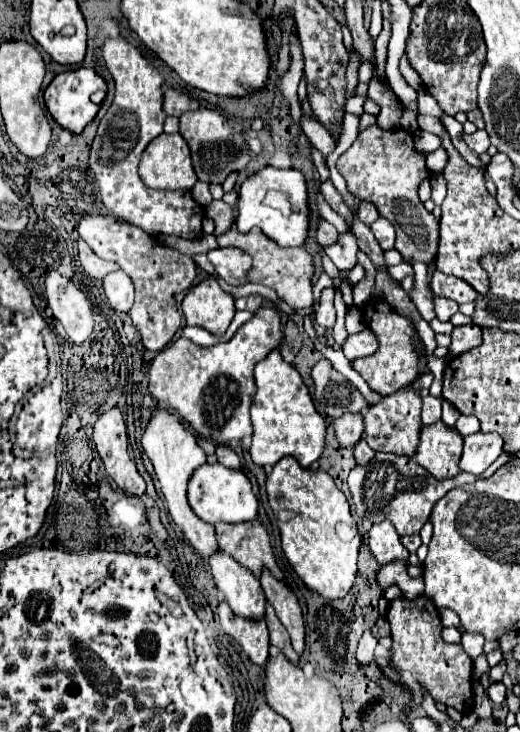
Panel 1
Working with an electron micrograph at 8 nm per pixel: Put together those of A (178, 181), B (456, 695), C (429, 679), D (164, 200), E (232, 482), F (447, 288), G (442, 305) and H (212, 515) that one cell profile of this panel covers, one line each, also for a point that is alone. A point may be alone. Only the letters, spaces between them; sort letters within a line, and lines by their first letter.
A
B C
D
E H
F
G

